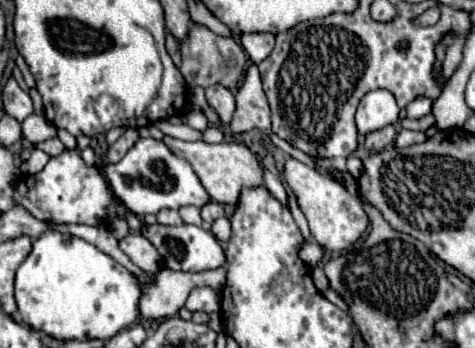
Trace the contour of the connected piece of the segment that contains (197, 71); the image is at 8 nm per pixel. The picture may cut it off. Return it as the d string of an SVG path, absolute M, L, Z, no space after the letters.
M198 23L190 25L188 35L180 41L180 53L182 53L180 71L188 87L210 87L214 83L222 83L228 89L236 89L244 75L244 63L246 63L244 47L238 45L232 37L216 35L204 25Z

